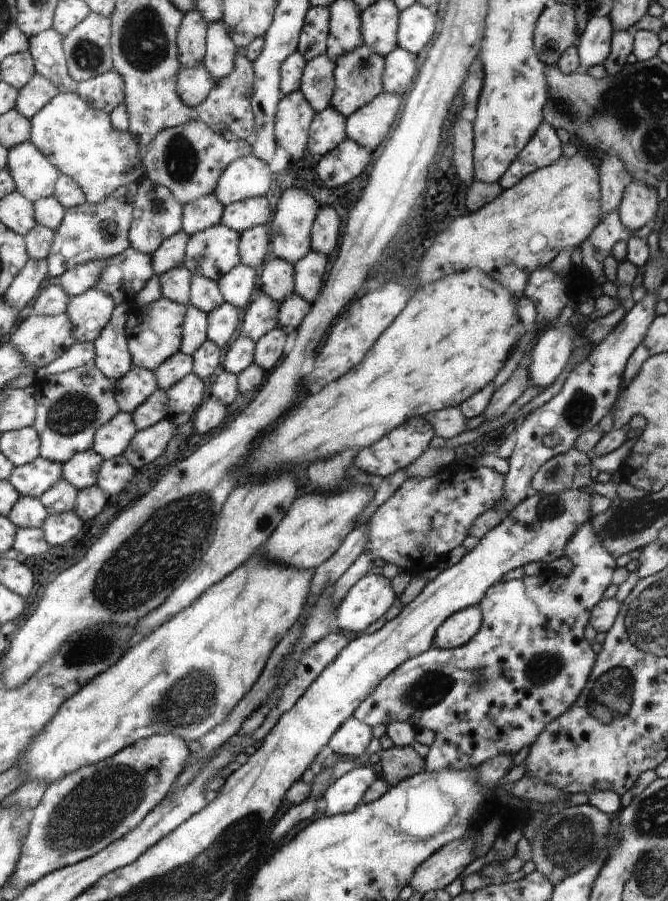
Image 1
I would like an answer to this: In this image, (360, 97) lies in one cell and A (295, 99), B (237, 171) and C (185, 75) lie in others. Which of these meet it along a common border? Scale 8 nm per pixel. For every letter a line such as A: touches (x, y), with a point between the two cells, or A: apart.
A: apart
B: apart
C: apart

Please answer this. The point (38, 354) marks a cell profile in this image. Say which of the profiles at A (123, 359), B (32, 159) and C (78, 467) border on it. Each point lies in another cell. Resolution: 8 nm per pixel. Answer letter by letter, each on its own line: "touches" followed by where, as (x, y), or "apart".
A: apart
B: apart
C: apart

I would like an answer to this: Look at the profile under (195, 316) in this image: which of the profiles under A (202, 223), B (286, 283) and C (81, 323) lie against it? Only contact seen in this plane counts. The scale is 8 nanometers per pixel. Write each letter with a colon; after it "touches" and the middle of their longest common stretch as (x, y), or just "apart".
A: apart
B: apart
C: apart

